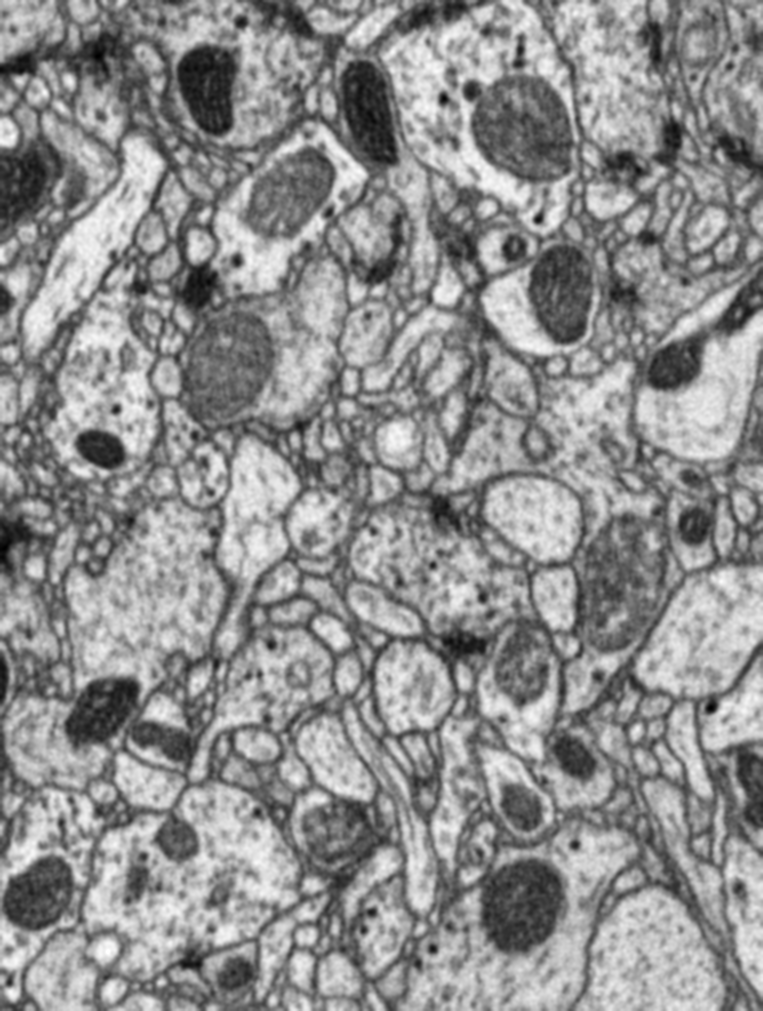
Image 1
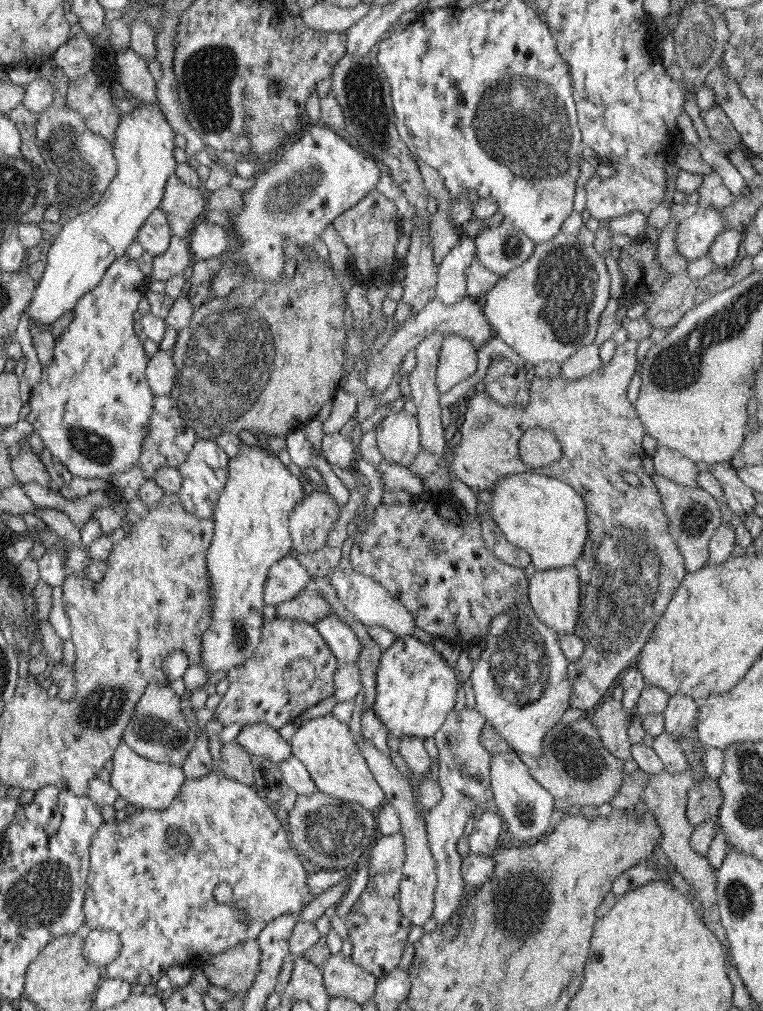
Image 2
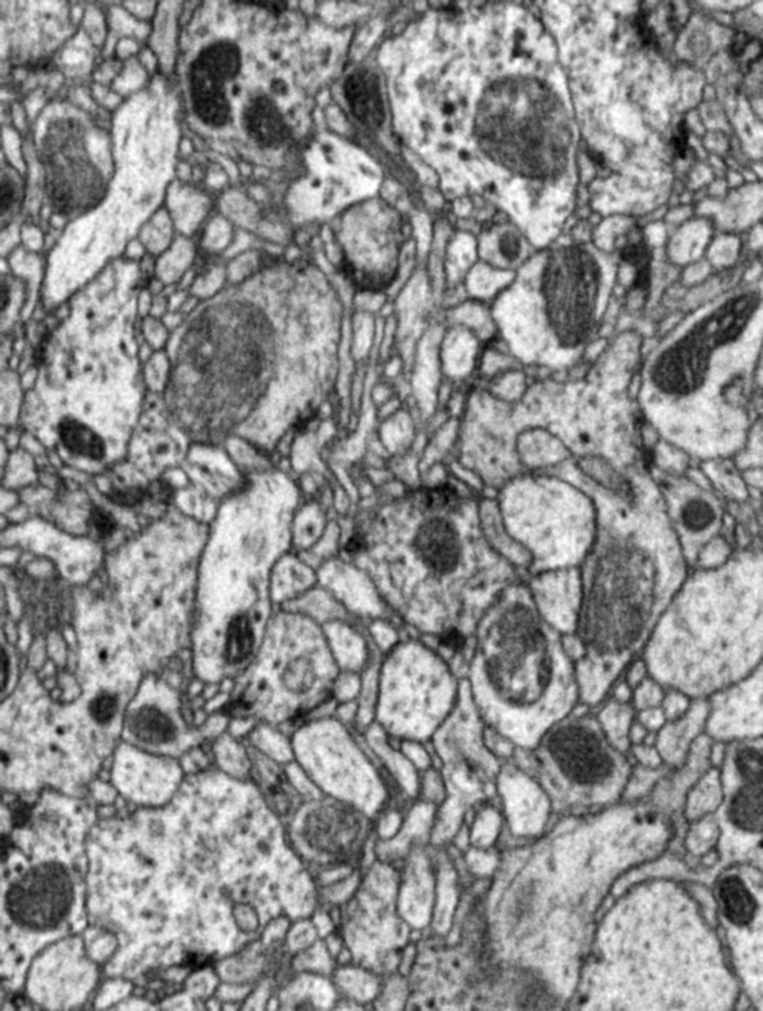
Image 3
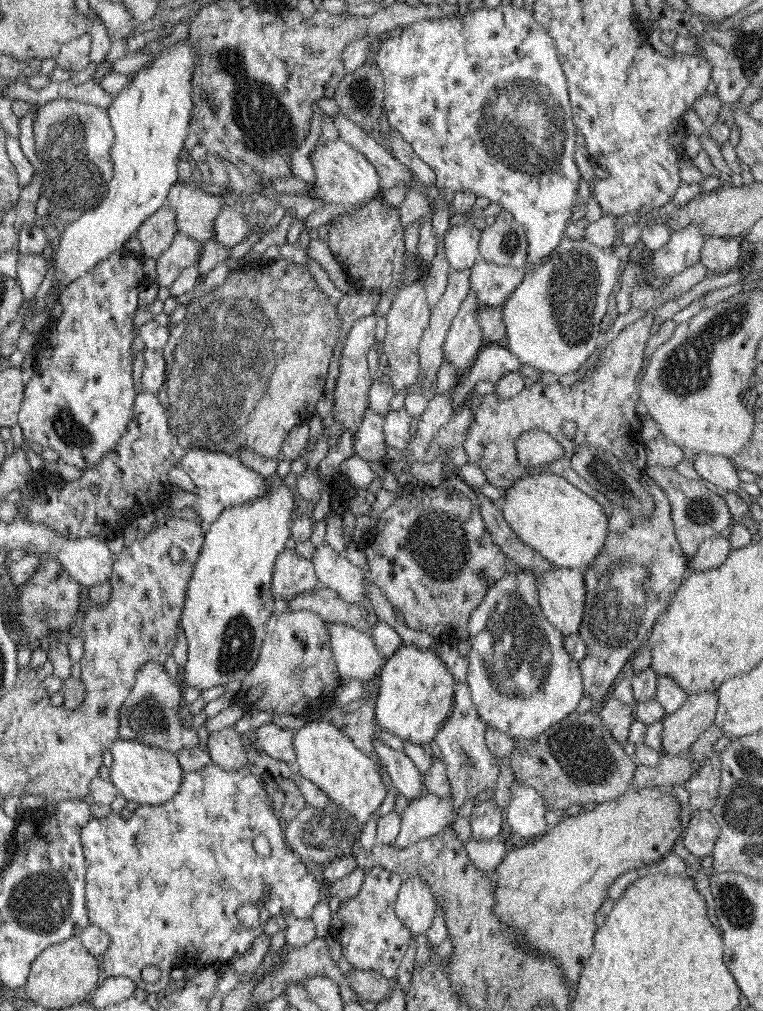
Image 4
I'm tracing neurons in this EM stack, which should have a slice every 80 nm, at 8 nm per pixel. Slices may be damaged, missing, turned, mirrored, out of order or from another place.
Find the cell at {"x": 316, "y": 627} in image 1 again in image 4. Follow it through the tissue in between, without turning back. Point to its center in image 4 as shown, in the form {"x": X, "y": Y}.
{"x": 356, "y": 658}

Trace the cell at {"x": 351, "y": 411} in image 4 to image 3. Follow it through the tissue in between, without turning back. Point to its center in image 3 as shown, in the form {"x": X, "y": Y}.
{"x": 362, "y": 336}

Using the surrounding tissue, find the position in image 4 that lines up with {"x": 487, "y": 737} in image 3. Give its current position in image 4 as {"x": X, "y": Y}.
{"x": 487, "y": 737}

